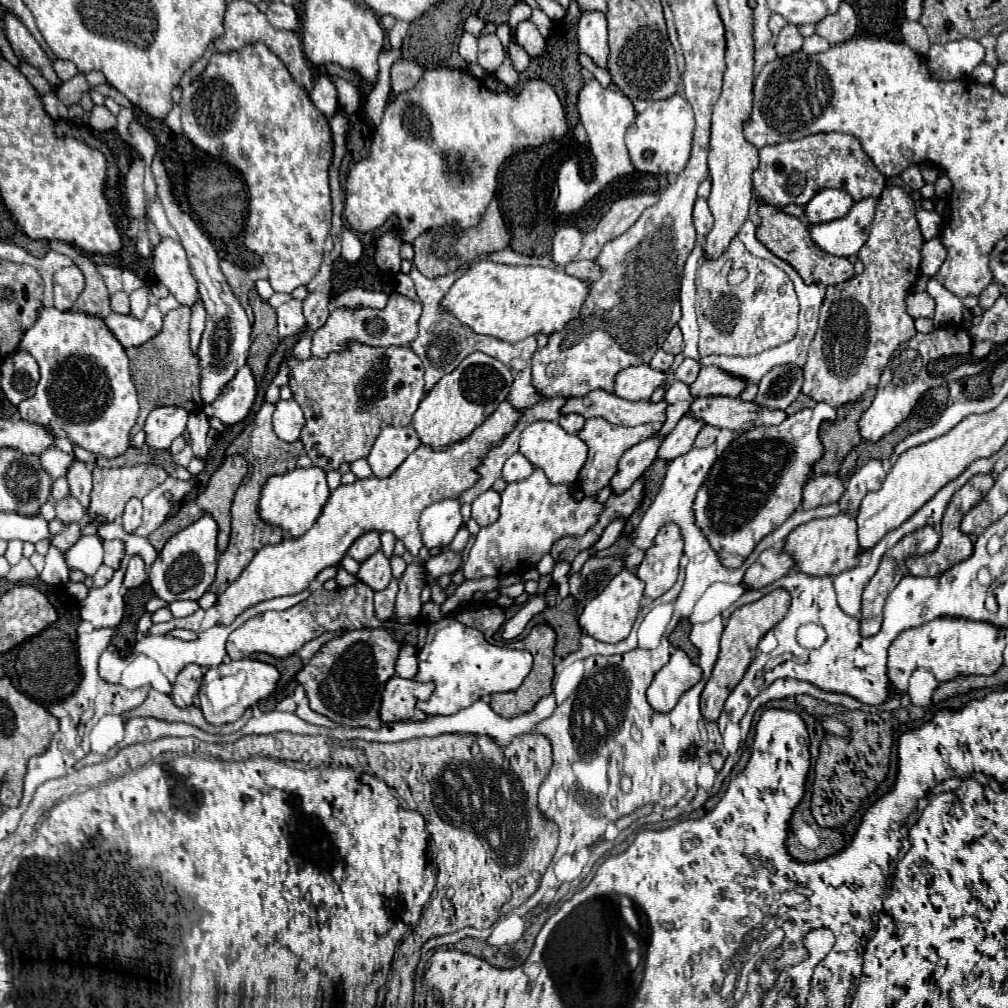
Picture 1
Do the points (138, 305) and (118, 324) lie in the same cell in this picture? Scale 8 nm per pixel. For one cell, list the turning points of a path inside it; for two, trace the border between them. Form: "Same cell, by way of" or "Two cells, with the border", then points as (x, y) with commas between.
Two cells, with the border (130, 314), (132, 315), (132, 317), (136, 317), (136, 319), (143, 319), (150, 304)

